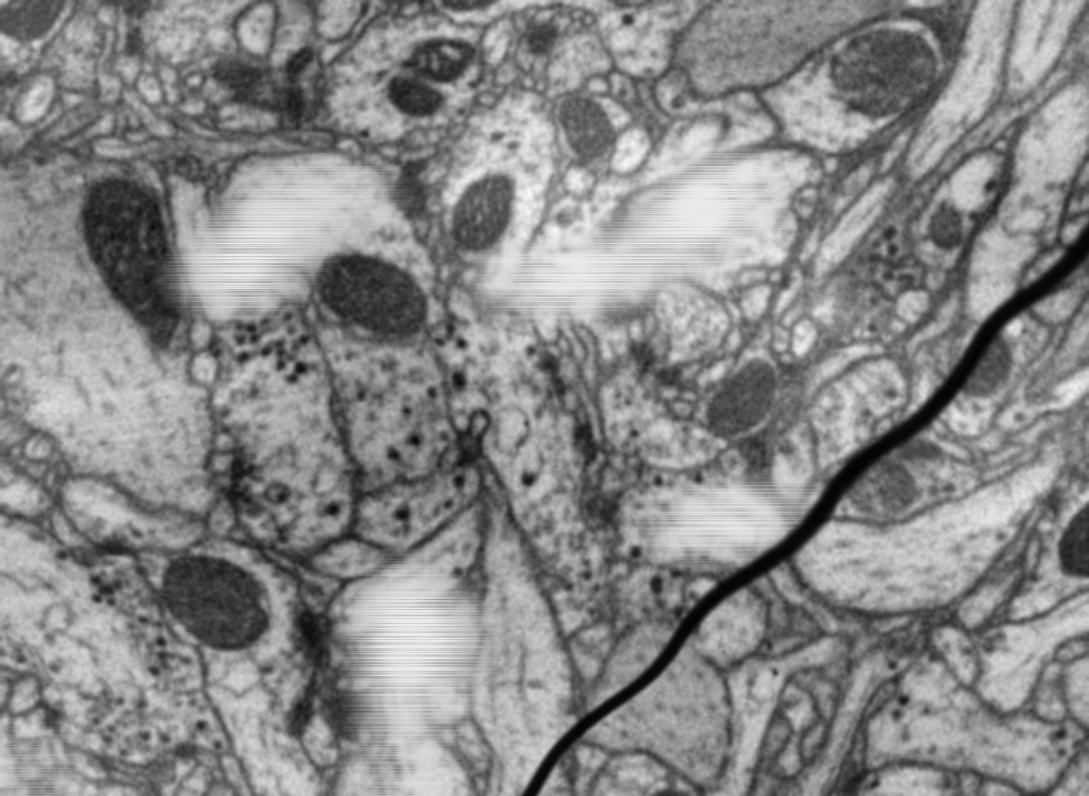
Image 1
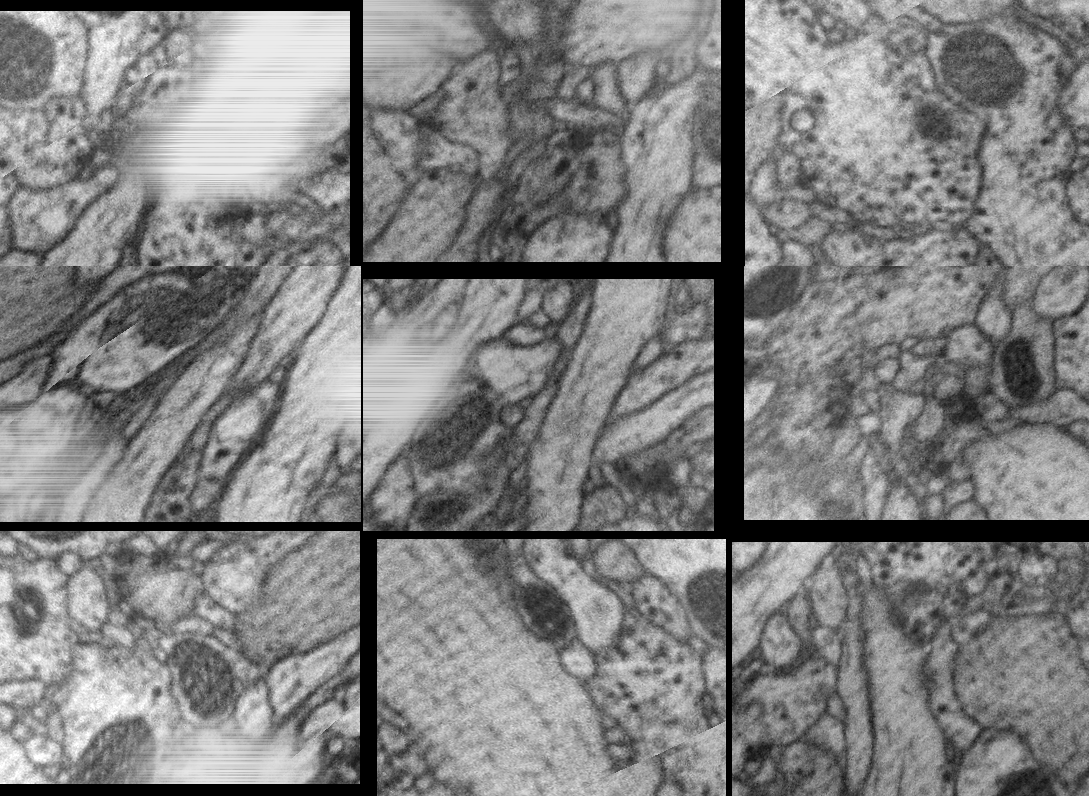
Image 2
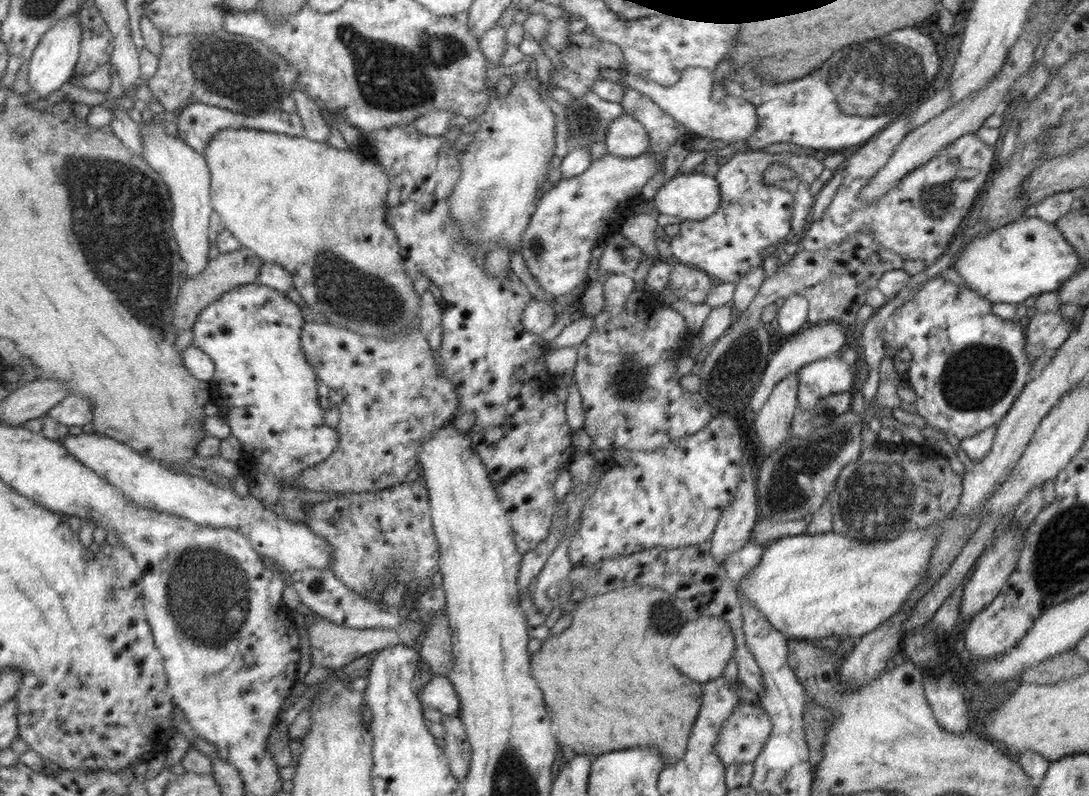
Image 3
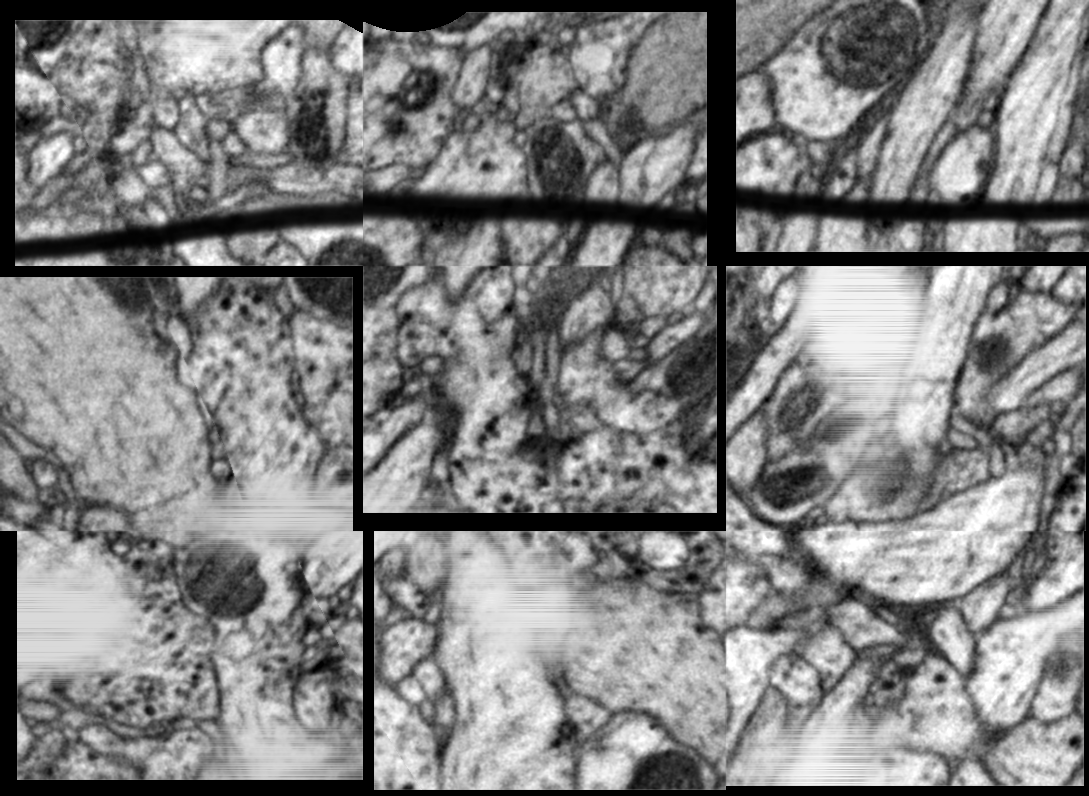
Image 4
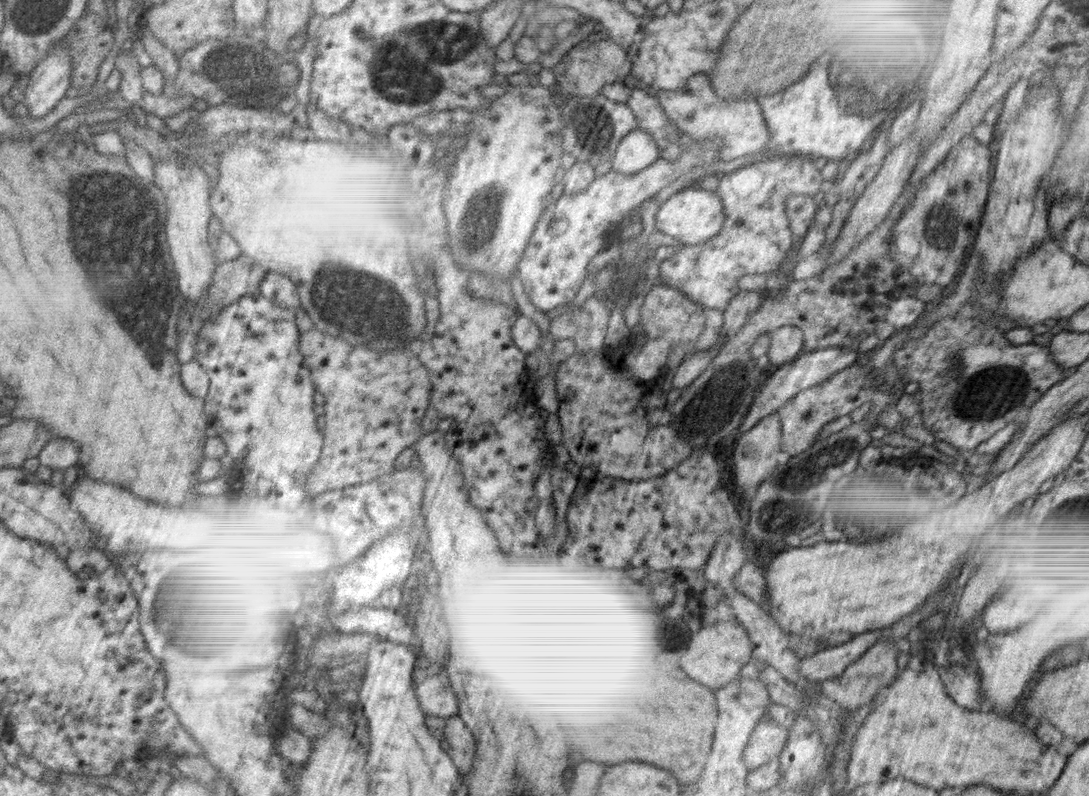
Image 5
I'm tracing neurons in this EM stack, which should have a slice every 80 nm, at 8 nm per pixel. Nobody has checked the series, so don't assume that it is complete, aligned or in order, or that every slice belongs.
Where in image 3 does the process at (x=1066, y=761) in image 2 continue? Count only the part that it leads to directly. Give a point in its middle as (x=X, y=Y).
(x=605, y=677)

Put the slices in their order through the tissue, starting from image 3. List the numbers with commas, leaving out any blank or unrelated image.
3, 5, 1, 4, 2

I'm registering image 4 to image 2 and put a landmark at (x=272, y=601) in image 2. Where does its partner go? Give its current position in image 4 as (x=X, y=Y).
(x=627, y=81)

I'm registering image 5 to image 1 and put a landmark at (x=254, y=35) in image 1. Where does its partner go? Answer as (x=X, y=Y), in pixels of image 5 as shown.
(x=249, y=23)

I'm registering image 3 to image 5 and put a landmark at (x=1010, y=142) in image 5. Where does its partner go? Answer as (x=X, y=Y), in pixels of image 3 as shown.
(x=1018, y=143)

